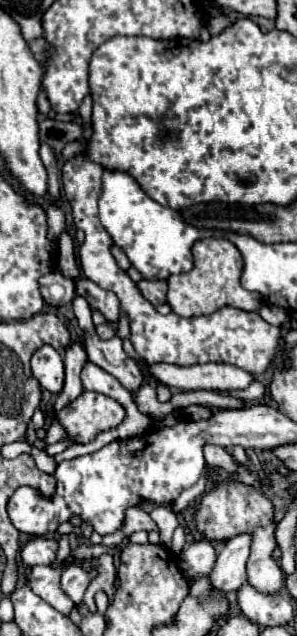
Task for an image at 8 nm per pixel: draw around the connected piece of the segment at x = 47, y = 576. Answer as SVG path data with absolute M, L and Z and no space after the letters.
M64 560L56 568L52 568L52 566L34 566L34 568L30 568L30 572L24 574L24 578L30 584L30 588L32 588L34 594L38 594L44 602L48 602L60 614L64 614L64 616L70 618L70 612L74 608L74 602L68 600L68 596L64 596L64 592L60 592L60 584L58 584L62 566L66 562L68 560Z

